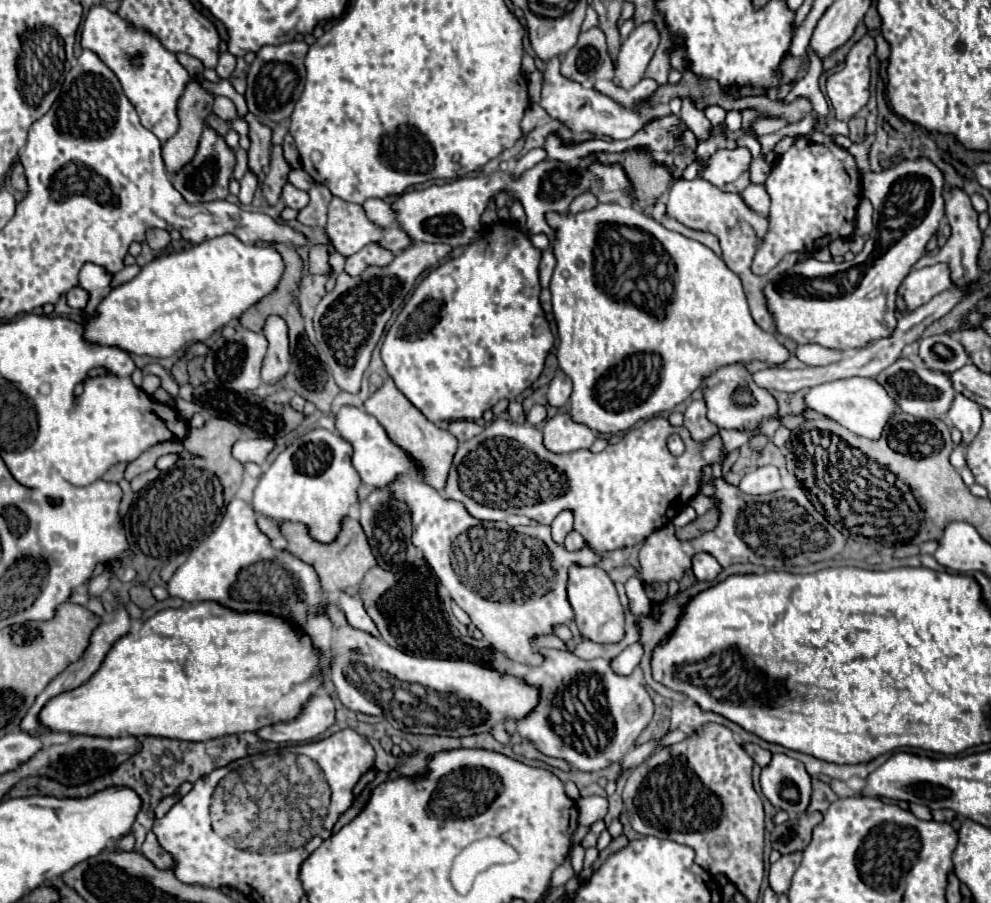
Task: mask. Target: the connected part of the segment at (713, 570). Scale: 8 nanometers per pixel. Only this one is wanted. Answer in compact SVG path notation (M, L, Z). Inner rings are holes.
M698 552L692 558L692 572L694 572L694 576L698 580L714 580L720 570L722 570L722 566L708 552Z

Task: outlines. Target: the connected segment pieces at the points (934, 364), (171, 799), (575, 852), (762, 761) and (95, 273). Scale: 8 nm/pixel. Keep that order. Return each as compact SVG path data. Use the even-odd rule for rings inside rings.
M948 334L922 338L920 340L920 360L928 370L944 372L944 374L952 374L970 362L962 344L950 338Z
M186 782L174 796L166 796L166 798L162 798L162 800L158 802L156 810L154 810L154 812L156 812L156 818L162 818L162 816L164 816L164 814L166 814L166 812L168 812L168 810L170 810L170 808L172 808L172 806L174 806L186 792L188 792L188 790L190 790L190 784Z
M575 844L571 853L571 866L576 874L575 877L578 877L578 874L583 868L584 857L585 849L581 846L581 844Z
M744 744L744 750L750 754L750 758L752 758L760 768L768 766L770 760L772 760L772 752L768 752L768 750L764 750L764 748L756 746L756 744Z
M86 264L80 270L80 286L90 292L90 300L84 310L88 314L94 314L98 302L112 290L110 288L110 274L104 268L98 268L96 264Z

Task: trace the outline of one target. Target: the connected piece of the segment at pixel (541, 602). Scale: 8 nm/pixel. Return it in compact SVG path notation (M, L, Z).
M402 476L402 480L390 484L390 490L394 496L398 496L398 500L406 500L406 504L410 504L414 546L424 554L424 560L432 566L438 580L450 590L452 600L484 634L484 640L516 664L540 666L544 656L536 650L534 640L538 636L554 634L560 624L574 620L574 612L566 600L568 566L574 562L582 566L594 566L600 562L600 556L596 556L588 544L578 552L568 552L564 546L552 540L550 526L508 526L506 522L476 520L466 512L466 508L462 508L462 504L442 498L432 486L412 476Z

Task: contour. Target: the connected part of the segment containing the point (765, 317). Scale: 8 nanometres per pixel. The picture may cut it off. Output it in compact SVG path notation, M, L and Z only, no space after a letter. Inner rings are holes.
M694 178L694 180L676 180L672 182L672 188L670 188L670 198L668 198L668 214L672 218L676 218L680 224L684 224L686 228L694 228L694 230L704 230L704 232L712 232L718 236L720 240L720 246L722 246L722 256L724 256L724 262L726 266L740 276L742 284L744 284L744 294L748 298L748 306L750 306L750 314L754 318L754 322L770 332L774 322L772 322L772 316L766 308L766 302L762 300L762 284L766 284L766 280L772 280L776 278L778 274L786 272L790 266L794 266L796 258L798 258L798 252L790 252L788 256L784 256L778 266L766 274L766 276L756 276L752 274L750 270L750 262L754 258L754 252L760 248L760 244L764 242L766 238L766 232L770 228L770 222L768 222L768 216L762 216L758 212L754 212L744 200L740 194L736 192L724 192L720 190L718 186L710 184L708 180L704 178Z

